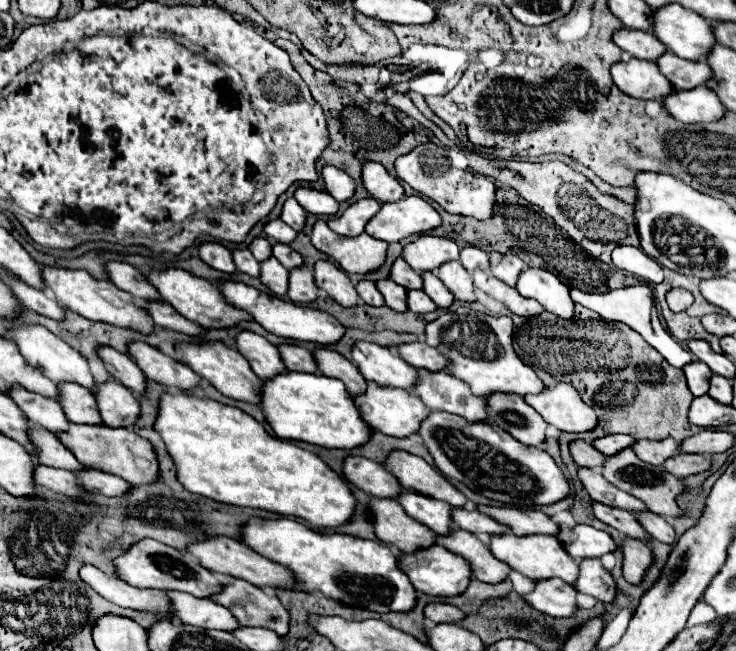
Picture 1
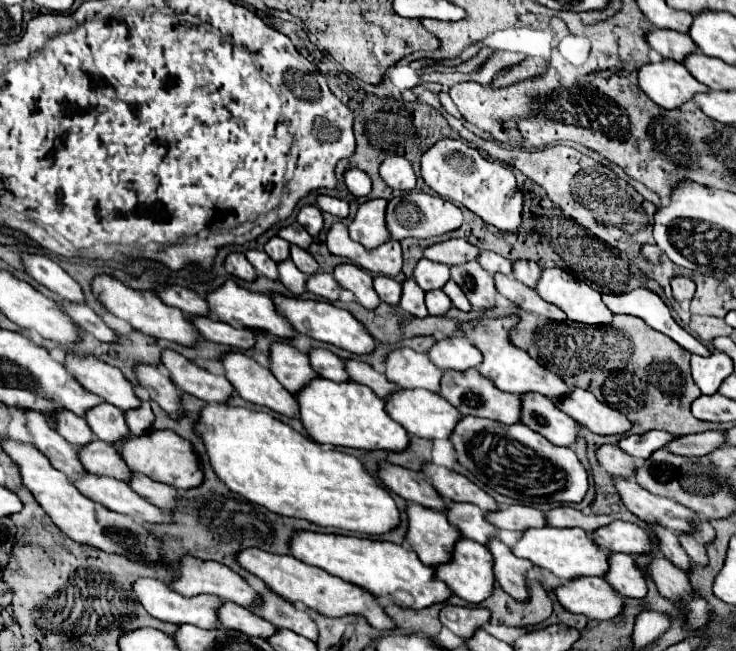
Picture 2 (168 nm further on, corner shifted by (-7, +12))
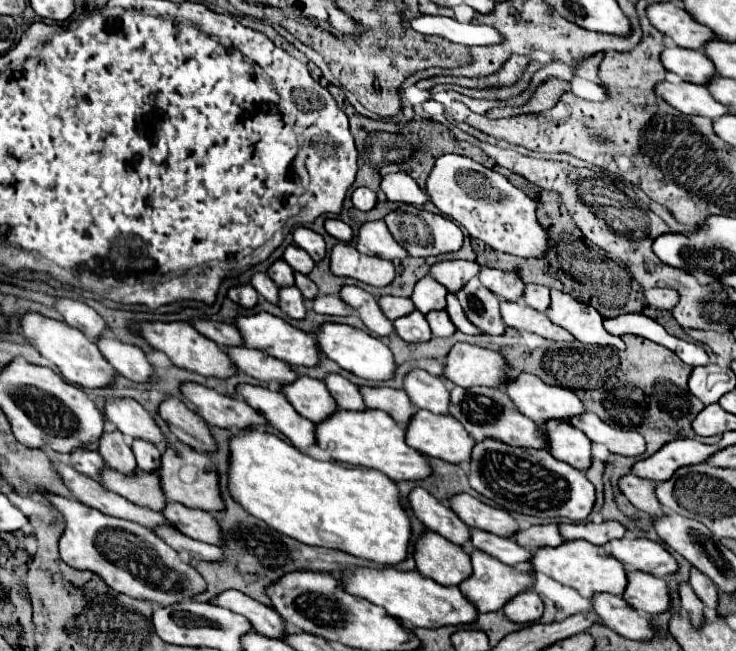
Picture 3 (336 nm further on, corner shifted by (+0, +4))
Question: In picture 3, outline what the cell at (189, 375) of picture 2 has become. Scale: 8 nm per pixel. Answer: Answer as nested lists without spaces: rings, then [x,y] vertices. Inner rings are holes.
[[[196,382],[180,384],[180,392],[184,392],[184,400],[192,404],[194,412],[198,412],[208,424],[220,428],[250,428],[254,424],[266,424],[254,408],[234,396],[220,394]]]

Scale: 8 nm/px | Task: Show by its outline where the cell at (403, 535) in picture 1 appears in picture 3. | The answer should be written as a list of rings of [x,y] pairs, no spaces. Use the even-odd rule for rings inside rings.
[[[424,530],[414,544],[416,570],[436,580],[442,586],[458,586],[460,580],[466,580],[472,574],[470,556],[462,546],[452,544],[444,536]]]

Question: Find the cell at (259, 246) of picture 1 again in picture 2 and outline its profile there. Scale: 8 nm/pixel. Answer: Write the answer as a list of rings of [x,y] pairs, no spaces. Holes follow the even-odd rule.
[[[275,236],[275,238],[271,238],[271,240],[265,244],[265,252],[267,252],[275,262],[283,262],[283,260],[289,258],[289,246],[291,246],[291,244],[287,244],[283,238]]]

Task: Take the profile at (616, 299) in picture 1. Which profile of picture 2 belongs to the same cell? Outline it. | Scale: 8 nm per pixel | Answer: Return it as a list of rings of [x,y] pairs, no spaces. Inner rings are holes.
[[[637,288],[629,294],[605,294],[603,302],[613,314],[629,314],[629,316],[641,318],[653,330],[663,332],[665,336],[675,340],[681,348],[689,350],[691,354],[699,354],[699,356],[709,356],[711,354],[707,346],[703,346],[693,334],[683,330],[673,320],[665,302],[651,290]]]

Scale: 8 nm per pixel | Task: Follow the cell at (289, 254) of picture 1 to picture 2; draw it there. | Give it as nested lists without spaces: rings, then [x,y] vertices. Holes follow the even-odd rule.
[[[291,246],[291,260],[293,260],[295,266],[297,266],[303,274],[307,274],[307,276],[311,276],[311,274],[315,274],[315,272],[319,270],[319,264],[315,262],[315,258],[313,258],[309,252],[303,252],[301,248]]]

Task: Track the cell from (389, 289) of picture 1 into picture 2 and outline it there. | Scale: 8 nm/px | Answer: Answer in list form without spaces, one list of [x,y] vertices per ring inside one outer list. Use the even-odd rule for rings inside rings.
[[[405,280],[403,282],[403,296],[401,296],[399,306],[415,318],[429,316],[427,308],[425,308],[425,292],[415,284],[415,280]]]

